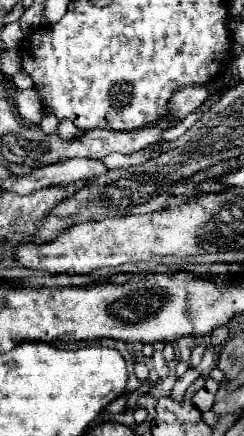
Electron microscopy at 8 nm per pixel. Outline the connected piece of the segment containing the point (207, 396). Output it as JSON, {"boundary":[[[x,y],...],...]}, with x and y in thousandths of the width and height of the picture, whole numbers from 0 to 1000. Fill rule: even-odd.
{"boundary":[[[852,865],[844,883],[828,892],[803,897],[795,906],[795,920],[803,920],[803,933],[820,933],[820,943],[852,943],[877,924],[877,906],[885,906],[885,892],[893,892],[893,878],[877,869]]]}

